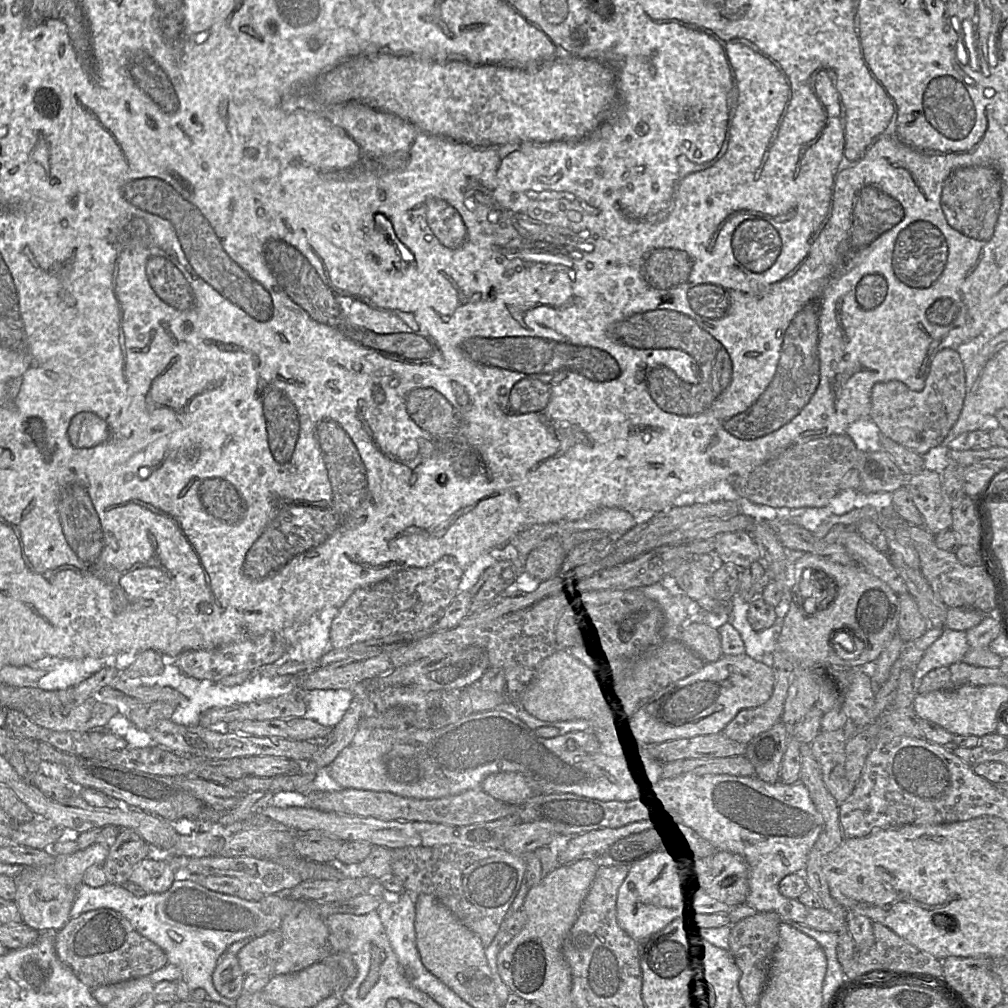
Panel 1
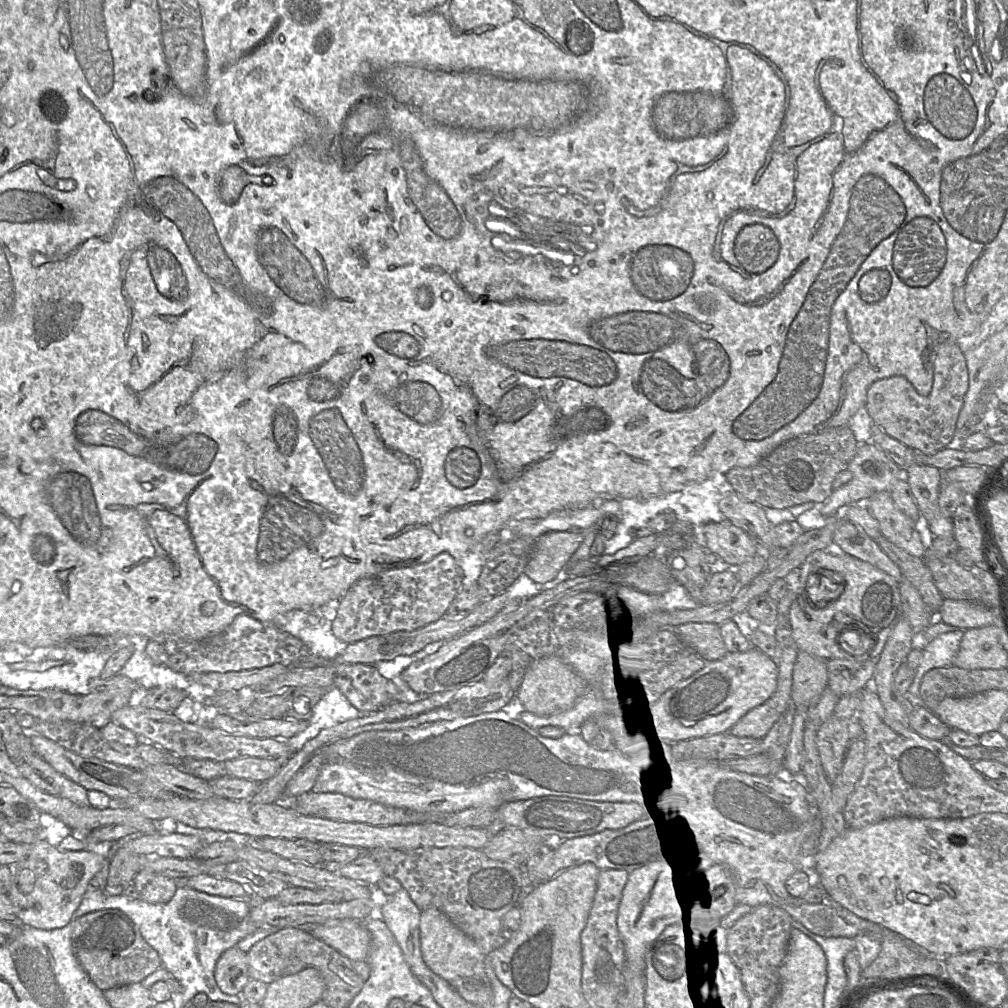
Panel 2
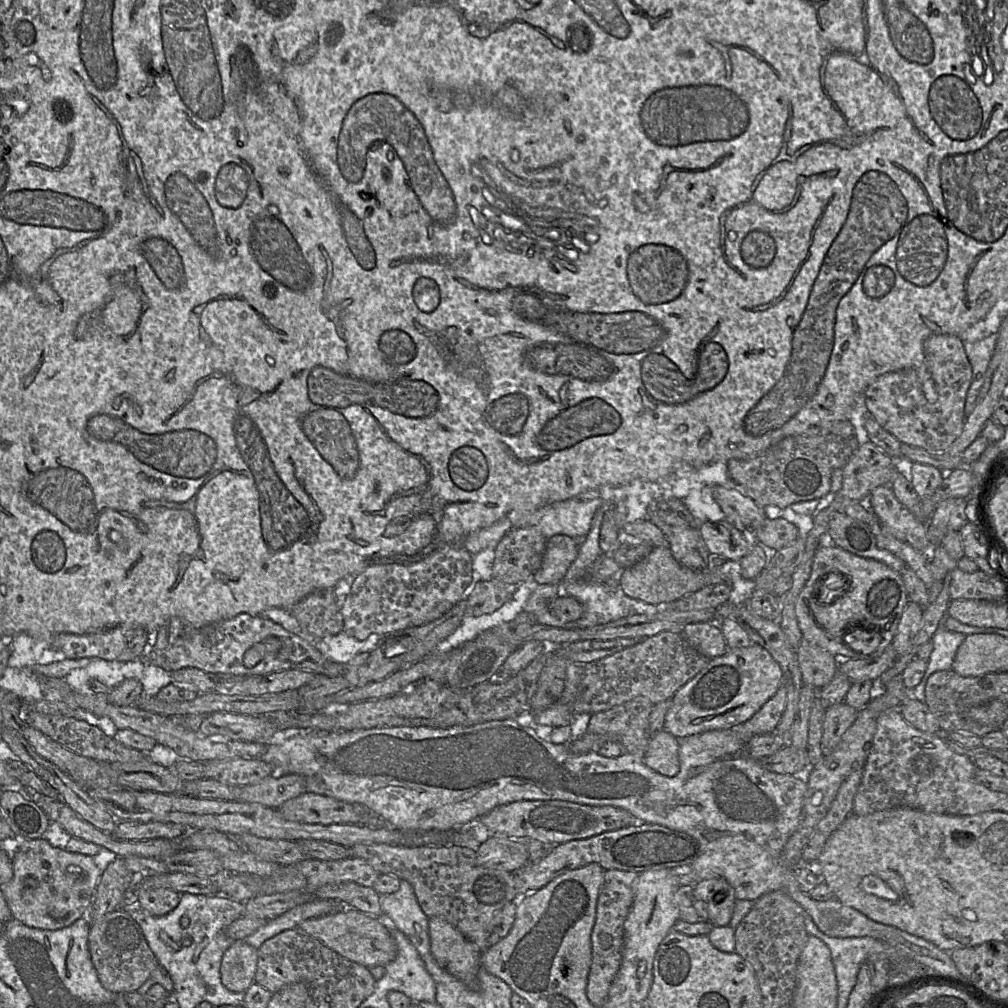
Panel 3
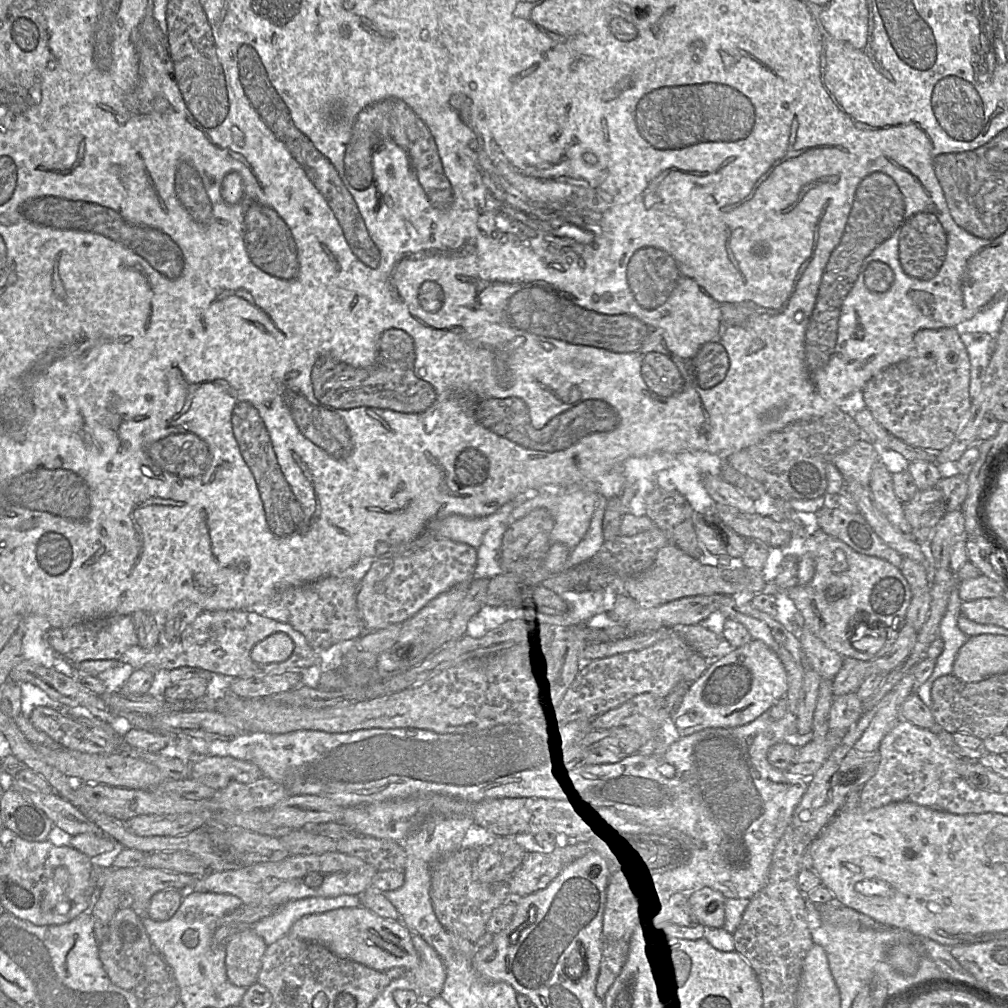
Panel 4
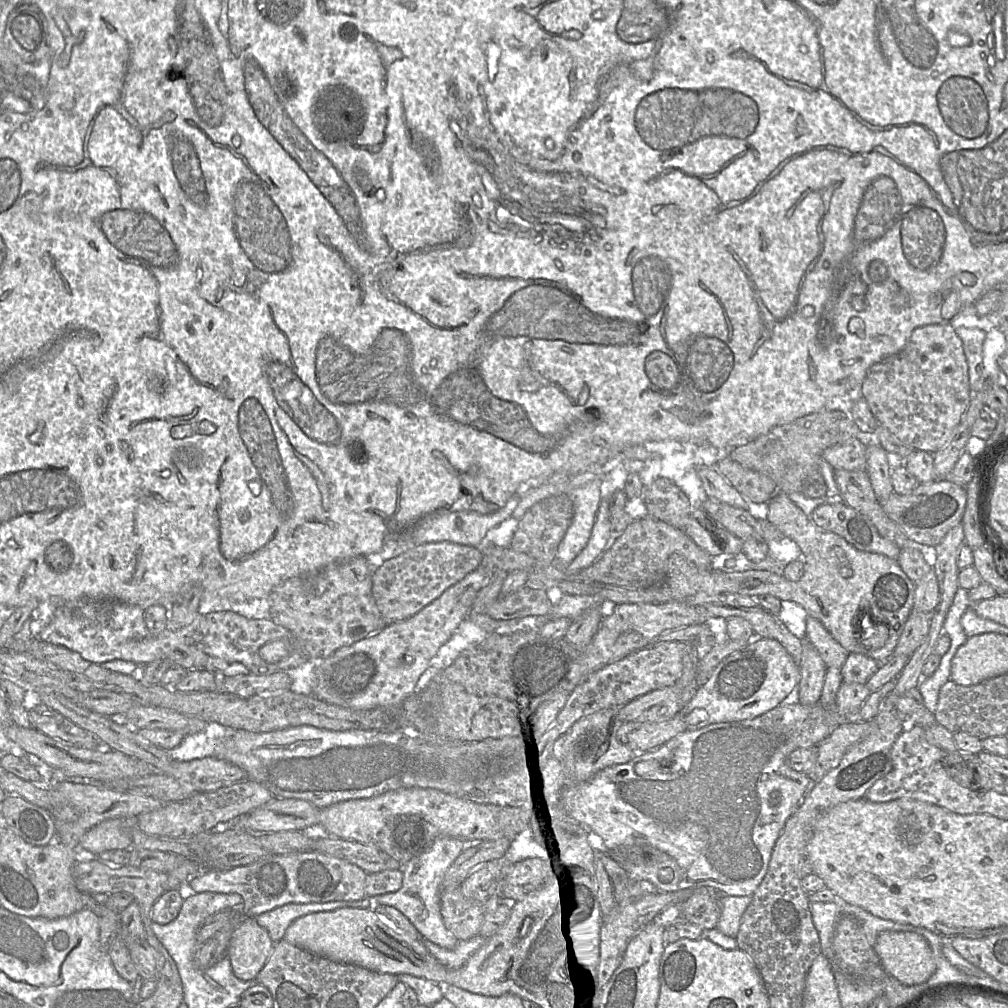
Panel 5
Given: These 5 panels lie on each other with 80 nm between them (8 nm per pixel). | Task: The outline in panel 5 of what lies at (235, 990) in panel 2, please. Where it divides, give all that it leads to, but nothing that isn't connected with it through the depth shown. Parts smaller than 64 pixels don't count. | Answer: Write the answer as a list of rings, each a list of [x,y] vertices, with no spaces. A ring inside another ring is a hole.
[[[245,917],[232,932],[227,956],[234,975],[243,981],[255,980],[272,954],[275,943],[255,917]]]

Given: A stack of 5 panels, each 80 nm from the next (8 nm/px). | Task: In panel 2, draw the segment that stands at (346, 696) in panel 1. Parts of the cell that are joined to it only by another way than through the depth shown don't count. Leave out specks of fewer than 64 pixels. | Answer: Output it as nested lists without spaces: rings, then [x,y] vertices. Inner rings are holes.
[[[335,686],[326,690],[312,711],[307,728],[288,739],[294,752],[300,750],[306,742],[315,738],[321,730],[328,729],[360,716],[360,712],[348,701]]]

